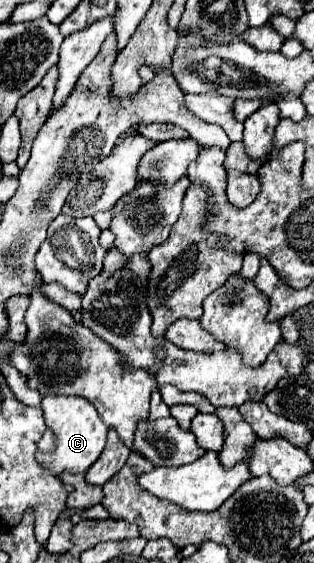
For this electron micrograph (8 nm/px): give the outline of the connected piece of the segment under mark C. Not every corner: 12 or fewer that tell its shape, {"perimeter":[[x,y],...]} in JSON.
{"perimeter":[[46,395],[54,451],[36,461],[54,477],[86,473],[108,427],[90,401]]}

